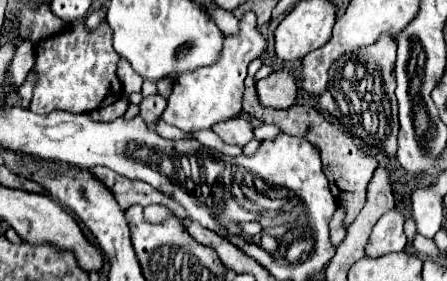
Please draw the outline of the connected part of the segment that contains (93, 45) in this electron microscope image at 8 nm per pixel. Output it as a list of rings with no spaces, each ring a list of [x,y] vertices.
[[[83,20],[73,22],[51,36],[51,40],[41,40],[35,46],[35,66],[37,82],[33,88],[31,112],[51,114],[55,110],[67,110],[73,114],[91,112],[99,108],[111,92],[111,80],[117,76],[119,54],[111,46],[111,26],[107,22],[89,30]]]

